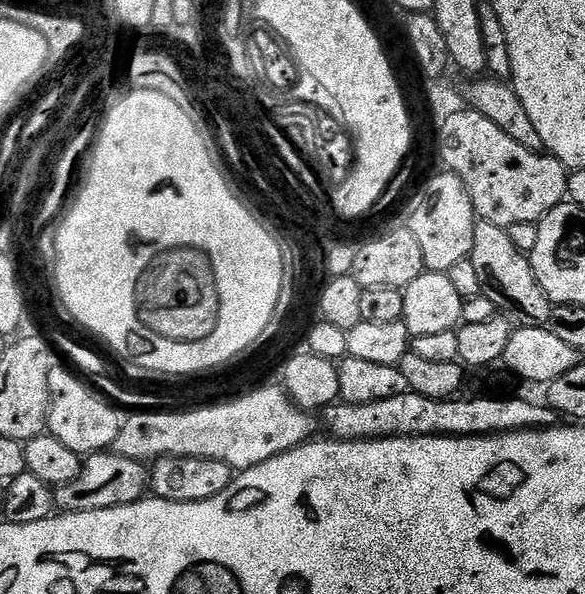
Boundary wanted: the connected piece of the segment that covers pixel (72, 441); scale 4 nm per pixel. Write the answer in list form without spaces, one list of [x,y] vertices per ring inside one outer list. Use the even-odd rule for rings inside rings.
[[[53,367],[49,375],[48,435],[59,438],[63,446],[75,450],[84,458],[112,449],[115,438],[119,438],[122,423],[122,413],[112,404],[103,402],[103,398],[91,394],[88,383],[76,371]]]

